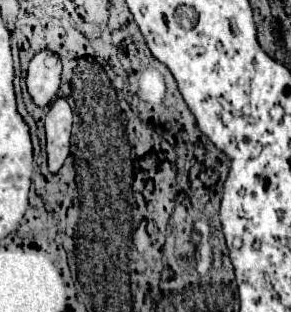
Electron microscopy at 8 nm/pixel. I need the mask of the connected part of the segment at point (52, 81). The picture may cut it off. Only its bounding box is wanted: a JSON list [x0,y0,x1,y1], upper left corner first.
[27,50,61,106]

